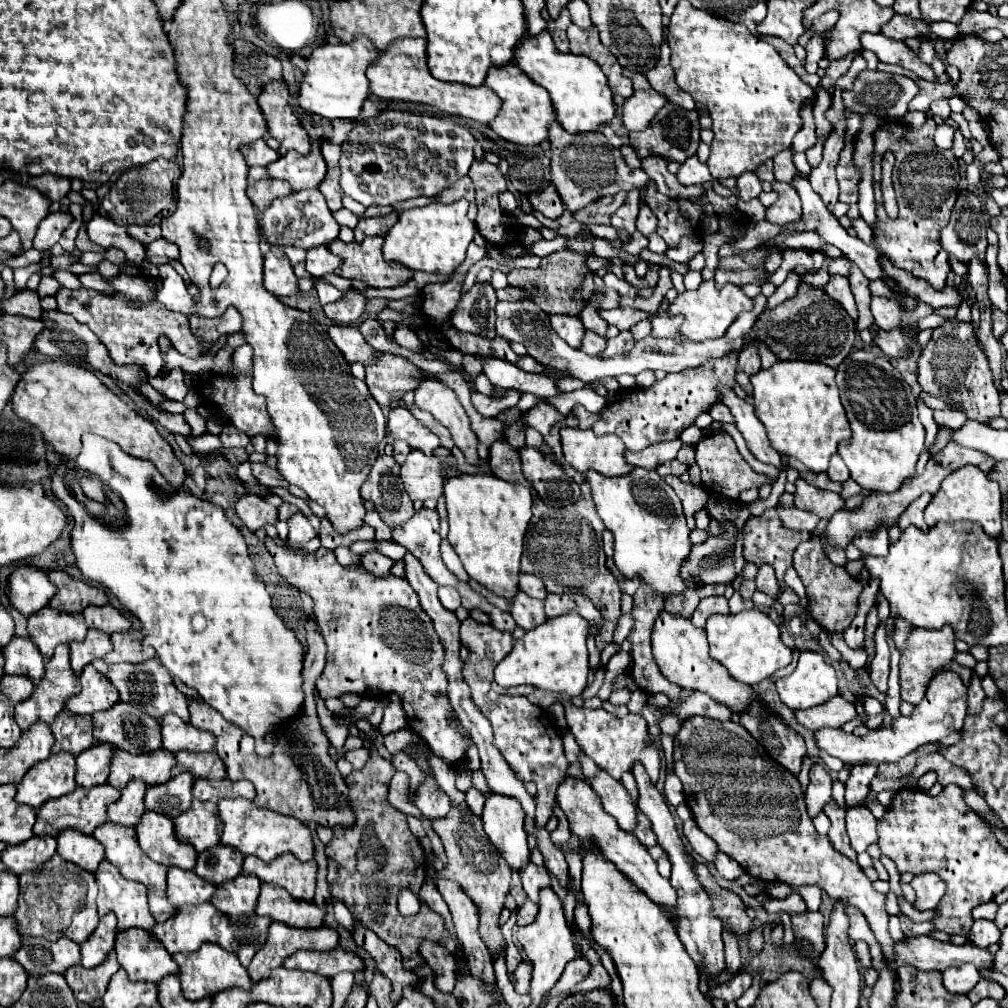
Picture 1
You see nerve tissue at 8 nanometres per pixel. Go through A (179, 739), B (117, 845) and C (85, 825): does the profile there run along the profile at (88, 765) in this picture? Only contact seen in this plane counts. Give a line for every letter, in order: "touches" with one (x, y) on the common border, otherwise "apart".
A: apart
B: apart
C: touches (91, 787)

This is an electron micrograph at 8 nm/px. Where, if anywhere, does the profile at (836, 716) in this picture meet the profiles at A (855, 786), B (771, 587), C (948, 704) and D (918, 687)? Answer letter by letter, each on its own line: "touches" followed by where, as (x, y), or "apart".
A: apart
B: apart
C: touches (826, 727)
D: apart

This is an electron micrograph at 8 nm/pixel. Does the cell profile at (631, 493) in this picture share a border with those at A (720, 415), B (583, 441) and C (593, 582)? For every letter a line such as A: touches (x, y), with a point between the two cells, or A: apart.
A: apart
B: touches (608, 476)
C: touches (596, 509)

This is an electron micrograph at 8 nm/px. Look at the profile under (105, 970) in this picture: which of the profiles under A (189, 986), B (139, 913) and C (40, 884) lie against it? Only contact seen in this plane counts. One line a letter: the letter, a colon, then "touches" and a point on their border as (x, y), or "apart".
A: apart
B: apart
C: apart

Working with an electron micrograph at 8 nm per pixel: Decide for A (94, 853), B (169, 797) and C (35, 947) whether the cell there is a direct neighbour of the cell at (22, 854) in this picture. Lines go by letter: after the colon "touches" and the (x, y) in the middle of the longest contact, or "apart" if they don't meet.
A: touches (56, 844)
B: apart
C: apart

